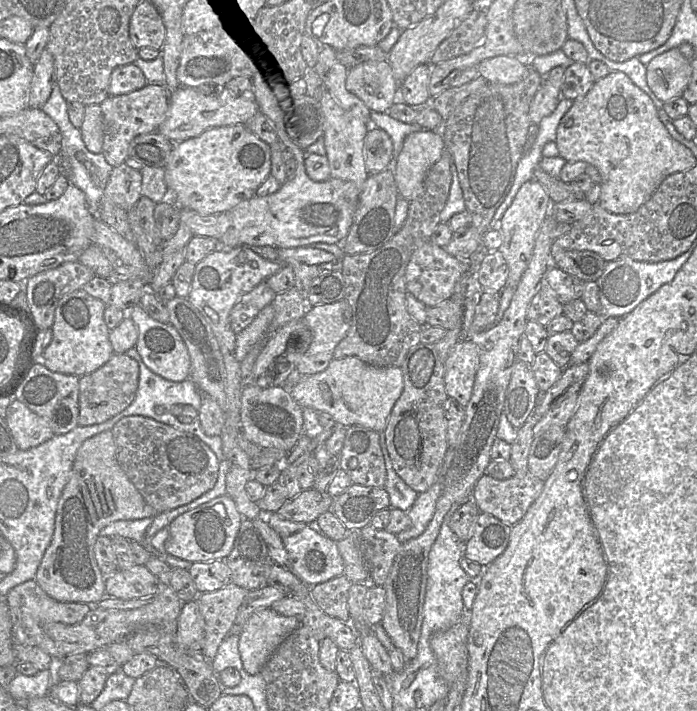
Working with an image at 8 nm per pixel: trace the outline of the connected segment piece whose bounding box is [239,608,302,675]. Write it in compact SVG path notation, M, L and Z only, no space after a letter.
M272 608L254 612L239 635L239 653L245 671L261 673L280 644L302 623L295 617L283 616Z

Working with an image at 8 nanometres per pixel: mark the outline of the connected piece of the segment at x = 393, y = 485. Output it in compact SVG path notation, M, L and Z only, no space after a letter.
M380 432L380 446L385 460L387 479L384 489L390 498L390 508L400 509L407 512L417 499L418 493L410 488L395 472L386 447L385 432Z

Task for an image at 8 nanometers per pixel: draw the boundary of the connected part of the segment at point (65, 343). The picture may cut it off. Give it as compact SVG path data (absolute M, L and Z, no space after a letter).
M82 289L64 295L57 304L51 327L52 340L42 355L42 364L51 372L82 377L102 367L113 355L110 330L104 321L106 305Z

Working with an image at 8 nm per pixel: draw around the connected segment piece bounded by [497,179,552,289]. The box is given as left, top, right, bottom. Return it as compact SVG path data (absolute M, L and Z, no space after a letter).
M536 180L525 182L515 195L511 205L505 211L497 227L502 235L499 251L509 268L506 286L516 289L525 272L534 249L535 237L545 218L549 215L551 199Z

